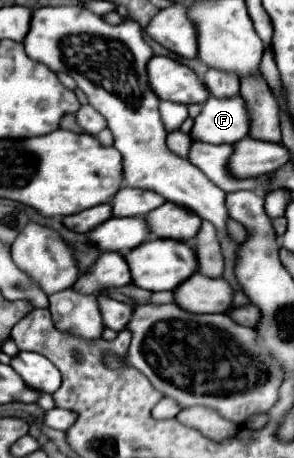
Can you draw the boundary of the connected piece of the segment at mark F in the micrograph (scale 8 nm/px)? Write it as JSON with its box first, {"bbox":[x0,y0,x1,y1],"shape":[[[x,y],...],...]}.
{"bbox":[189,98,249,144],"shape":[[[209,98],[203,104],[201,114],[189,132],[191,140],[201,140],[207,144],[235,144],[249,132],[249,118],[243,98],[219,100]]]}

